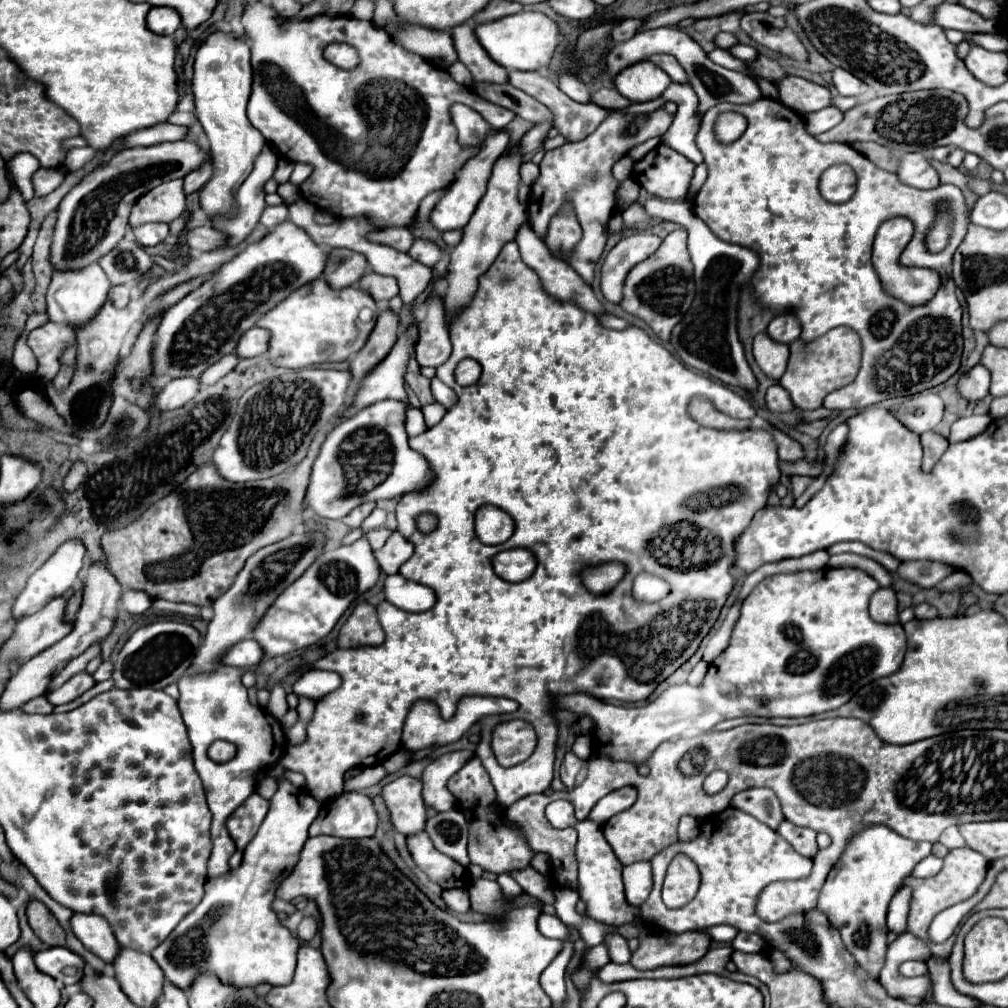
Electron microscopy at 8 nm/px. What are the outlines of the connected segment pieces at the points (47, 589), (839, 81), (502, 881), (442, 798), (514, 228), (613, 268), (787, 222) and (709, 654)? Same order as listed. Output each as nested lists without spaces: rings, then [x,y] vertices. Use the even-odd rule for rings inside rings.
[[[72,538],[72,540],[66,540],[62,544],[62,548],[58,548],[28,580],[28,586],[20,592],[20,596],[16,598],[14,602],[14,608],[12,612],[16,614],[16,618],[24,618],[24,616],[32,616],[34,612],[38,612],[40,608],[44,608],[50,600],[66,594],[72,586],[76,586],[78,582],[78,574],[80,574],[80,568],[84,564],[84,556],[86,556],[86,548],[82,544],[82,540],[78,538]]]
[[[836,68],[832,72],[832,84],[836,86],[840,96],[862,96],[868,90],[868,86],[862,84],[862,80],[858,80],[856,76],[842,68]]]
[[[500,874],[498,884],[500,884],[500,892],[504,898],[514,898],[522,894],[522,888],[516,884],[516,880],[510,874]]]
[[[472,750],[448,752],[430,762],[422,774],[422,798],[424,804],[434,808],[436,812],[456,808],[454,796],[448,792],[446,782],[474,756]]]
[[[514,140],[510,144],[510,148],[500,156],[500,160],[494,164],[492,168],[492,176],[488,182],[488,190],[484,194],[484,198],[480,200],[476,212],[472,214],[470,222],[466,224],[464,230],[464,238],[462,242],[452,248],[450,254],[450,264],[448,264],[448,278],[446,278],[446,290],[444,290],[444,308],[448,312],[448,318],[464,308],[474,290],[476,290],[476,280],[482,272],[486,272],[490,268],[490,264],[494,262],[494,258],[498,256],[500,248],[514,240],[520,226],[528,220],[526,216],[526,206],[522,206],[518,202],[518,188],[520,188],[520,166],[524,162],[524,154],[520,152],[520,140]]]
[[[632,234],[622,238],[606,256],[600,272],[600,290],[608,302],[618,304],[622,298],[622,284],[632,266],[652,256],[660,238],[654,234]]]
[[[758,98],[750,104],[722,102],[722,104],[716,104],[716,108],[710,108],[702,116],[702,124],[696,136],[698,150],[702,152],[704,164],[708,166],[708,178],[694,198],[694,214],[700,220],[704,220],[704,224],[720,240],[734,242],[758,254],[760,266],[750,278],[754,300],[778,316],[794,314],[802,324],[800,338],[804,342],[812,342],[836,326],[848,326],[858,332],[858,336],[862,338],[860,372],[852,384],[828,394],[823,402],[824,408],[862,410],[862,408],[868,408],[888,398],[914,396],[922,390],[944,384],[952,374],[956,374],[956,370],[960,368],[960,358],[962,358],[962,324],[960,324],[962,308],[954,294],[956,286],[950,280],[952,254],[956,252],[970,224],[968,208],[964,204],[962,192],[952,184],[940,184],[934,190],[918,190],[918,188],[906,186],[898,180],[894,172],[878,168],[864,154],[852,150],[850,144],[818,142],[814,136],[806,132],[804,122],[800,118],[802,118],[800,114],[796,114],[794,110],[782,106],[778,100],[772,100],[772,98]],[[722,110],[738,112],[748,120],[746,132],[736,142],[726,144],[726,146],[716,142],[714,132],[712,132],[714,118]],[[832,164],[850,164],[858,176],[858,188],[854,196],[844,204],[826,202],[818,192],[818,178]],[[938,198],[946,198],[946,208],[950,212],[950,218],[954,220],[954,226],[952,226],[952,236],[948,240],[948,246],[942,252],[932,254],[926,248],[926,234],[930,232],[932,224],[938,220],[938,210],[936,210]],[[894,216],[906,216],[914,224],[918,224],[916,236],[910,240],[902,256],[906,256],[908,266],[930,266],[940,272],[942,300],[934,300],[922,308],[910,308],[890,298],[880,288],[880,280],[870,262],[872,240],[874,240],[874,234],[880,222],[894,218]]]
[[[736,602],[736,604],[730,608],[730,612],[728,612],[724,624],[722,624],[720,630],[714,634],[714,638],[708,642],[708,646],[706,646],[706,650],[704,650],[704,660],[706,660],[708,664],[728,648],[728,642],[730,642],[730,636],[732,636],[732,630],[734,630],[734,624],[736,624],[736,620],[740,618],[740,608],[742,608],[742,602]]]

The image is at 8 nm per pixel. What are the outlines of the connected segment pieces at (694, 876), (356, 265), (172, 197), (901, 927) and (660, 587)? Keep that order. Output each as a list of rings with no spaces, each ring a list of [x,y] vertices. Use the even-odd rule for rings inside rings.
[[[684,853],[674,856],[666,872],[664,880],[664,904],[670,908],[680,908],[688,904],[700,886],[700,873],[696,864],[688,860]],[[676,856],[682,856],[676,860]],[[686,858],[686,860],[684,860]],[[678,871],[678,876],[673,876]]]
[[[334,248],[330,252],[330,260],[322,272],[322,278],[332,288],[344,288],[356,284],[368,270],[368,260],[360,252]]]
[[[170,180],[160,184],[142,196],[132,207],[129,224],[132,227],[146,222],[172,222],[184,212],[184,188],[182,180]]]
[[[910,888],[898,890],[888,906],[888,932],[900,936],[906,932],[906,918],[908,918],[908,902],[910,902]]]
[[[640,574],[640,576],[636,576],[636,580],[634,580],[632,596],[634,596],[634,600],[638,600],[638,602],[648,602],[648,604],[652,604],[652,602],[662,600],[662,598],[670,592],[668,588],[670,588],[670,586],[668,586],[664,580],[660,580],[658,576]]]

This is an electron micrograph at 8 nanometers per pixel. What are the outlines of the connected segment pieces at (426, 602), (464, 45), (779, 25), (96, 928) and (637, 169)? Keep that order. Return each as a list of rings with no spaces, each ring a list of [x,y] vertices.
[[[400,574],[386,576],[384,580],[384,596],[394,606],[408,612],[424,612],[434,606],[434,590],[426,588],[418,582],[410,582]]]
[[[460,24],[452,30],[454,46],[458,52],[458,60],[466,64],[474,80],[478,82],[494,82],[504,84],[508,82],[508,70],[500,64],[494,64],[490,56],[484,52],[484,48],[478,44],[478,38],[472,32],[470,24]]]
[[[744,14],[742,16],[742,30],[760,46],[788,56],[798,62],[808,60],[808,50],[796,36],[796,32],[786,24],[786,18],[774,18],[770,14]]]
[[[74,914],[70,920],[70,928],[76,934],[76,938],[80,938],[80,942],[86,946],[86,950],[102,958],[106,964],[114,962],[120,944],[116,942],[108,922],[102,916]]]
[[[658,144],[634,164],[632,178],[642,188],[662,200],[680,200],[686,196],[694,164],[666,144]]]

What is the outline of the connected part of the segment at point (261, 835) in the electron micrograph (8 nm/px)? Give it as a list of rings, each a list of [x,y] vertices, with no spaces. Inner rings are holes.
[[[286,780],[278,782],[278,792],[270,800],[270,810],[258,834],[244,848],[240,868],[220,878],[208,878],[202,902],[154,948],[152,956],[166,980],[180,990],[190,990],[194,978],[204,972],[212,972],[222,984],[236,988],[254,988],[258,984],[282,986],[292,980],[300,940],[280,924],[272,902],[284,876],[298,864],[300,852],[310,838],[308,828],[320,808],[322,804],[304,788],[300,792],[300,788]]]

